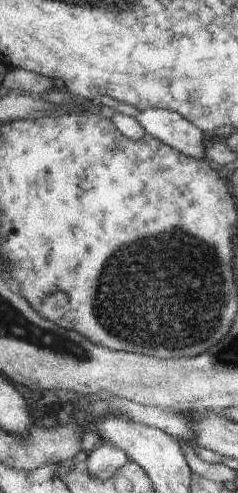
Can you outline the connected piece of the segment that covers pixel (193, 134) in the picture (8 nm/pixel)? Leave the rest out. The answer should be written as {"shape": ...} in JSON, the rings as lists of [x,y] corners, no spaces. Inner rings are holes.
{"shape":[[[148,109],[133,116],[146,134],[170,145],[193,159],[204,159],[204,134],[177,112],[166,109]]]}

